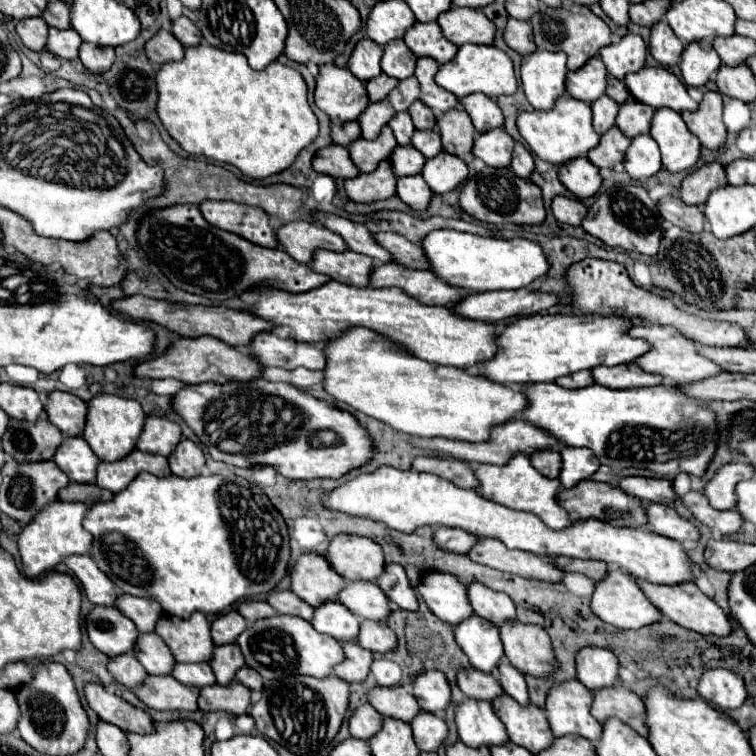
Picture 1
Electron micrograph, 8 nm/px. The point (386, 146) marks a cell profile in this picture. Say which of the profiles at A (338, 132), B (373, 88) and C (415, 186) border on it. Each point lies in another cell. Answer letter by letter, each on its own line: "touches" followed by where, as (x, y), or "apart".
A: touches (354, 141)
B: apart
C: apart

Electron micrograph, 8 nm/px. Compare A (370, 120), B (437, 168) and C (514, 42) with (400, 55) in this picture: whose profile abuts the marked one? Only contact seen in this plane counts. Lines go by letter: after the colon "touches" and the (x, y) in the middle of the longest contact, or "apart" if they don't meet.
A: apart
B: apart
C: apart

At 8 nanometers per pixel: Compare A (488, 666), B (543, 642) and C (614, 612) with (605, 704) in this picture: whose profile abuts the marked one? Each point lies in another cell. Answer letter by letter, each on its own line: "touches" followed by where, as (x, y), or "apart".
A: apart
B: apart
C: apart

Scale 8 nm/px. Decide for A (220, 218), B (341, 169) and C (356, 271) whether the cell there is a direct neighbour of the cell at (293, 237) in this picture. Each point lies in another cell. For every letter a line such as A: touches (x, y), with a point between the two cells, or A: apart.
A: touches (276, 238)
B: apart
C: touches (325, 249)

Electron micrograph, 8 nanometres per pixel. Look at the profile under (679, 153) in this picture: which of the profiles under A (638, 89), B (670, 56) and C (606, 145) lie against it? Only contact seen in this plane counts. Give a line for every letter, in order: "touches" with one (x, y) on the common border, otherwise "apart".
A: touches (670, 109)
B: apart
C: apart

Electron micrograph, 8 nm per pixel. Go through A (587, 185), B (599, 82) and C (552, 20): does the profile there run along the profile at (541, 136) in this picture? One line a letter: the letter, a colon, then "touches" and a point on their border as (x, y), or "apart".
A: touches (574, 159)
B: touches (577, 99)
C: apart

